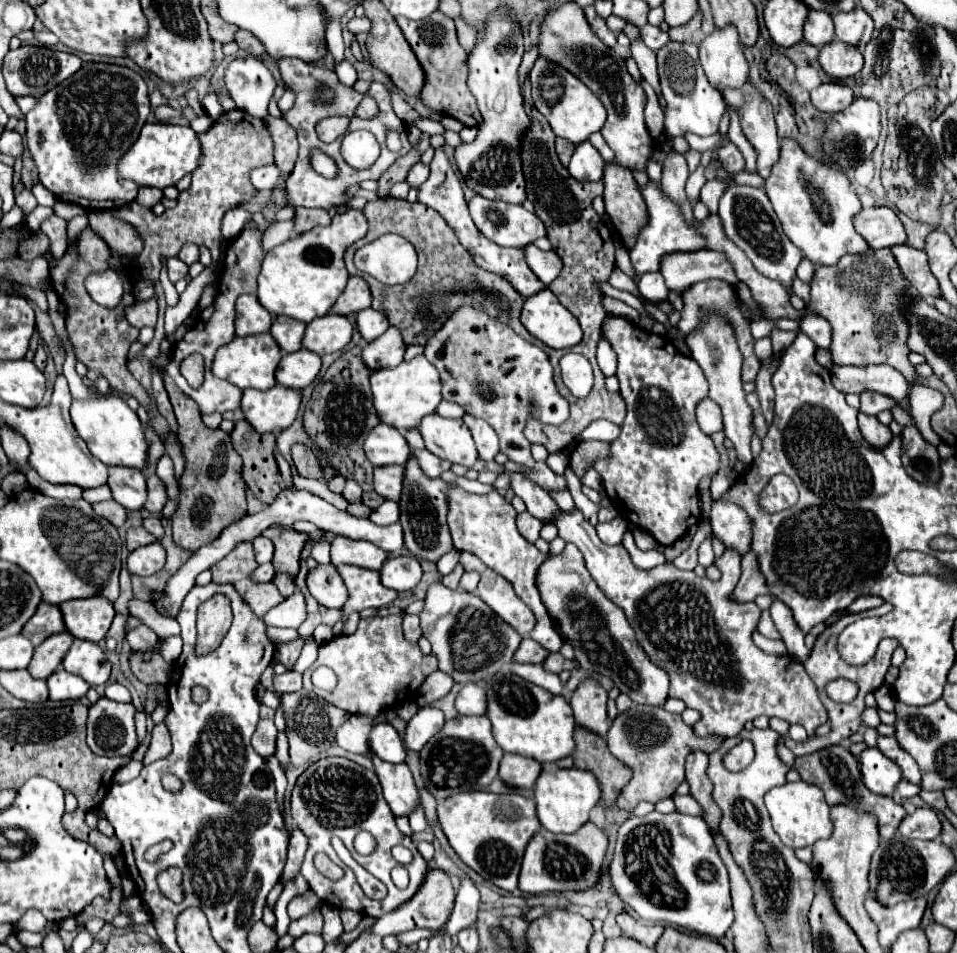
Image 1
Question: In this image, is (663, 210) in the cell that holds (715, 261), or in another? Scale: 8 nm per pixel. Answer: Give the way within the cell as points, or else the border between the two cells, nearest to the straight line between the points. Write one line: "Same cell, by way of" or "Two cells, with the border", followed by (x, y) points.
Two cells, with the border (660, 271), (660, 261), (661, 258), (665, 256), (665, 254), (696, 252), (697, 250), (706, 249)

